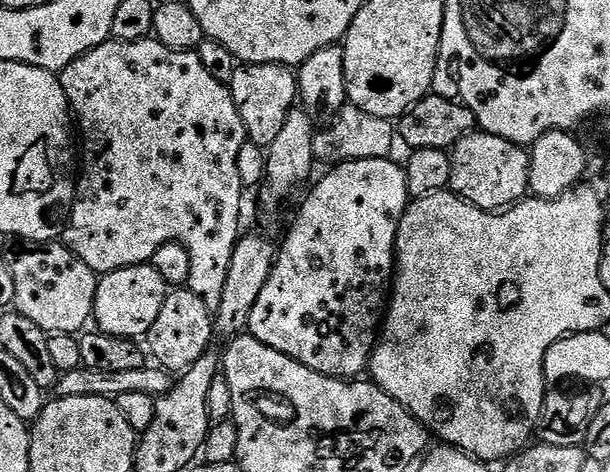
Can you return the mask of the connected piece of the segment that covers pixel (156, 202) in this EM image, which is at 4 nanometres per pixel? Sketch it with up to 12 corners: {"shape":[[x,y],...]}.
{"shape":[[198,52],[58,74],[83,157],[64,245],[97,275],[170,241],[221,303],[248,144]]}

